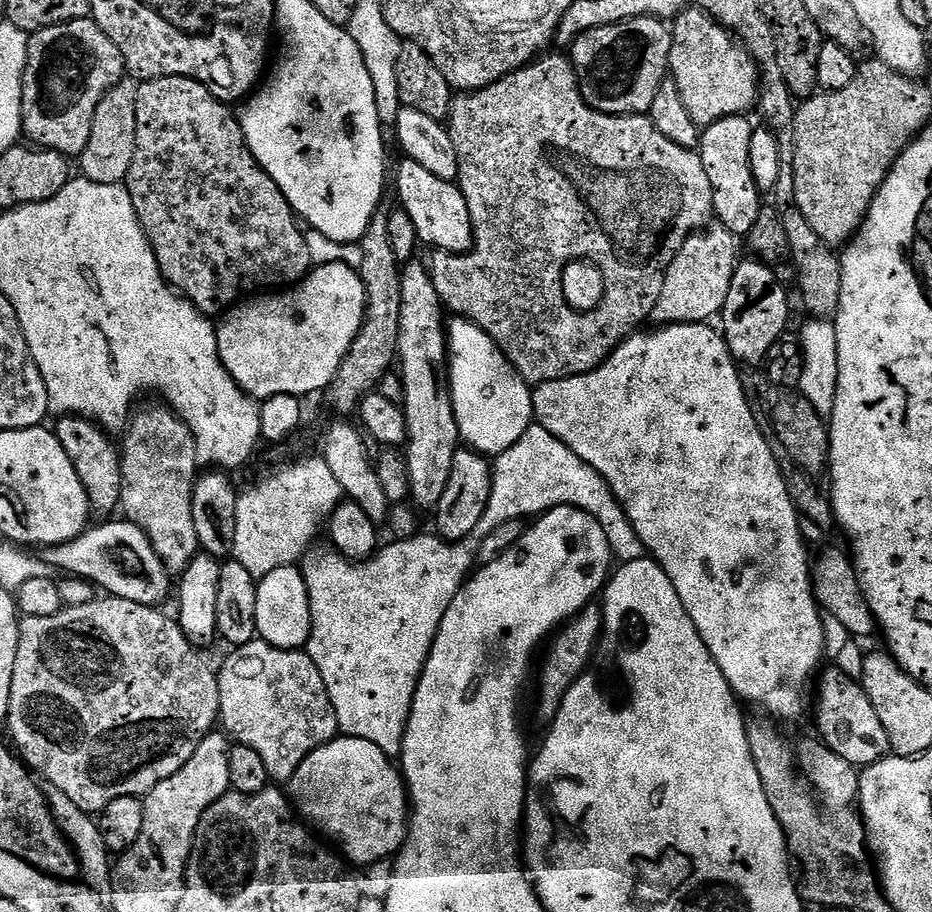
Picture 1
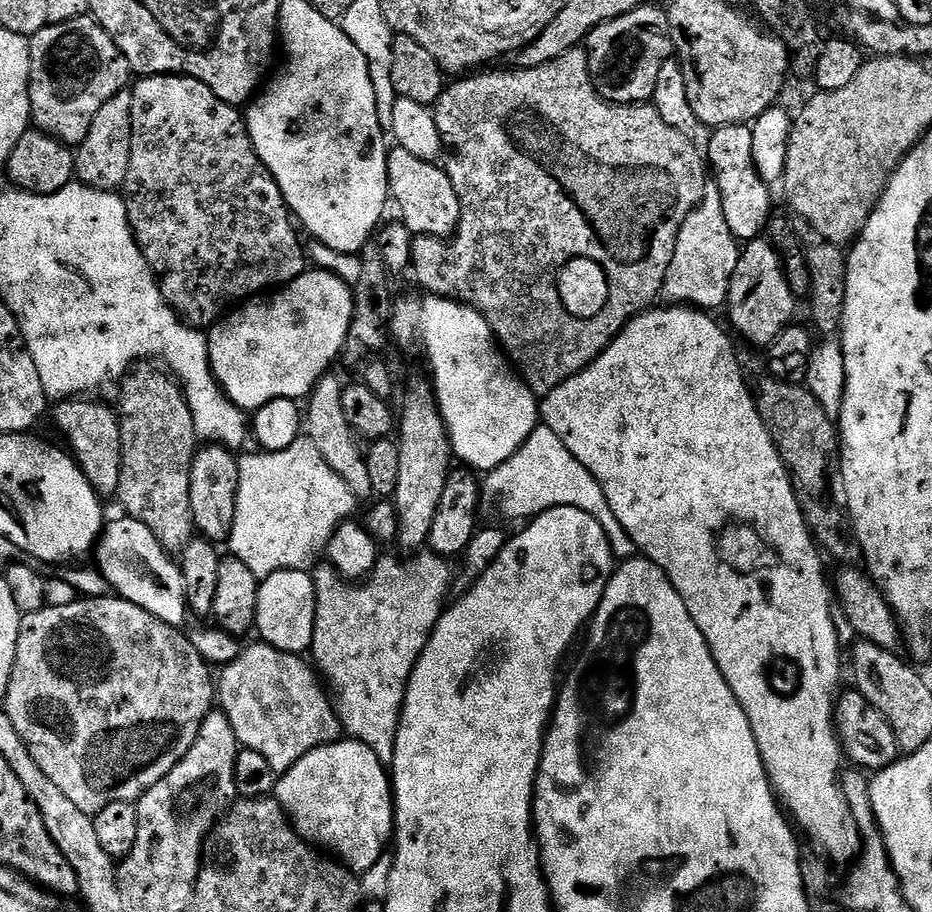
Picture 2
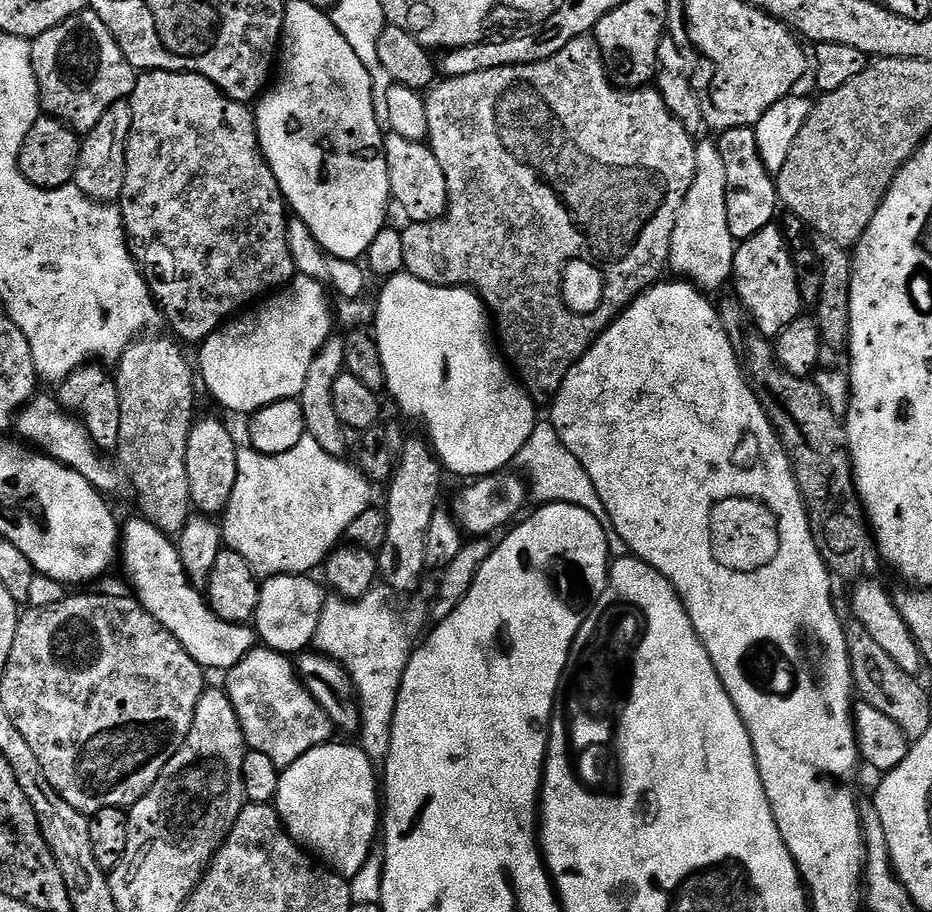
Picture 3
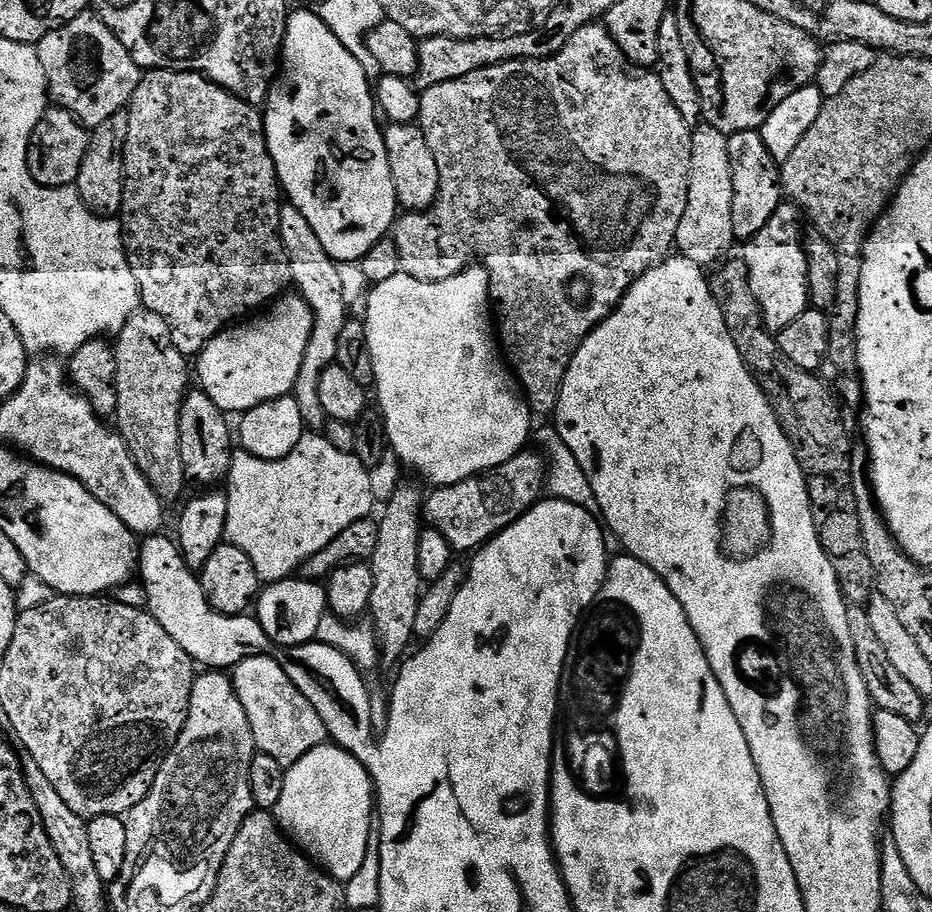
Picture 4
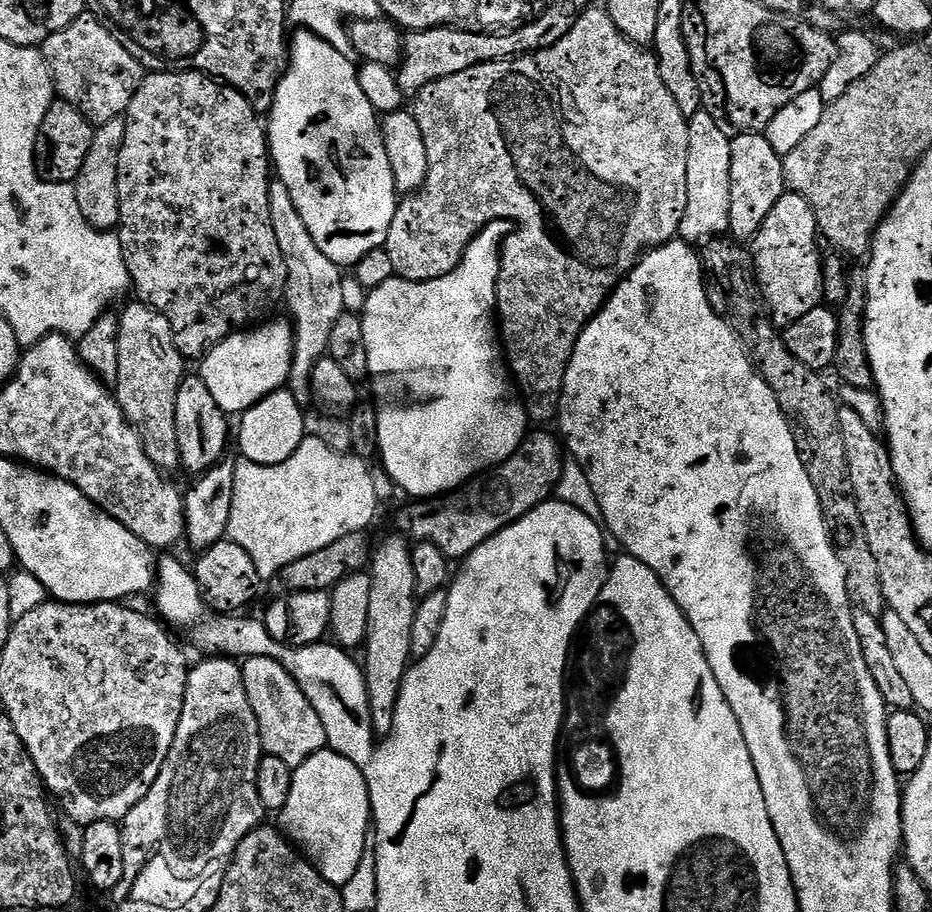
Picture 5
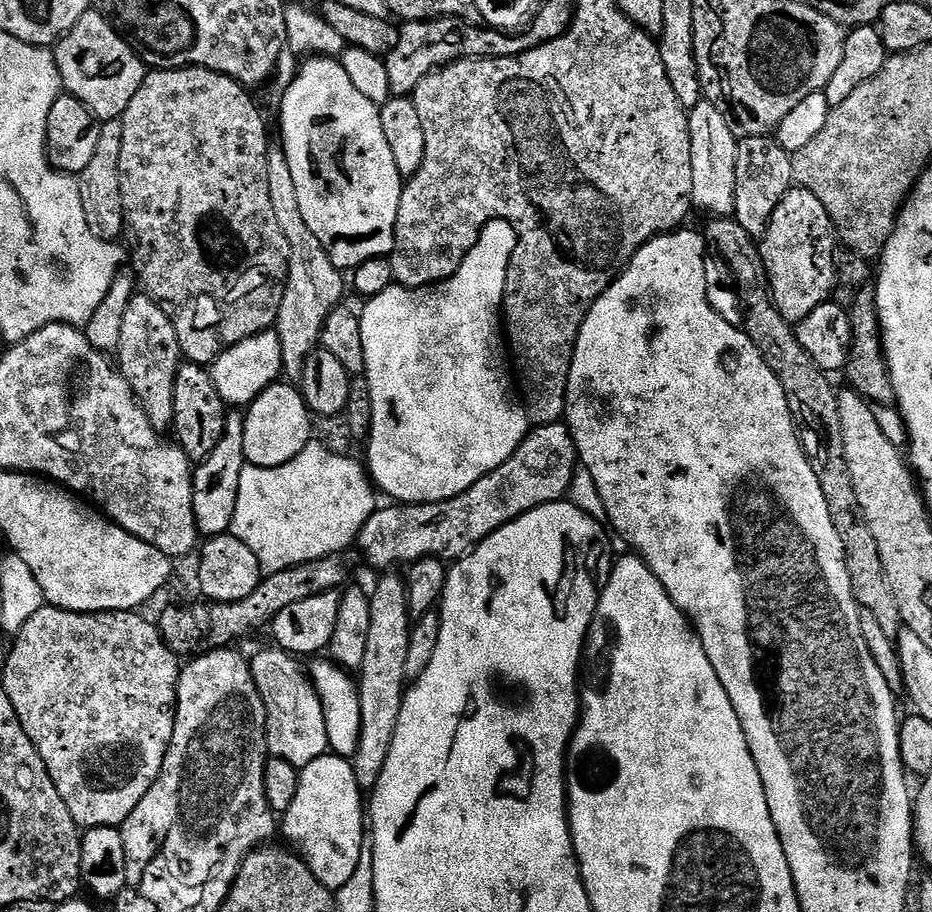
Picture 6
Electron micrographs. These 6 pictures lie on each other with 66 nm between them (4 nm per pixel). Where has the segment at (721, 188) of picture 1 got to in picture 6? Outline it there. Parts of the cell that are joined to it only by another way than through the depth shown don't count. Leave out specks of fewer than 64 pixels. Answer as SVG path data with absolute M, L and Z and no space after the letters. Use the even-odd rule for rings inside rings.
M745 136L737 139L734 158L734 218L746 234L763 237L770 218L793 187L792 156L772 136Z

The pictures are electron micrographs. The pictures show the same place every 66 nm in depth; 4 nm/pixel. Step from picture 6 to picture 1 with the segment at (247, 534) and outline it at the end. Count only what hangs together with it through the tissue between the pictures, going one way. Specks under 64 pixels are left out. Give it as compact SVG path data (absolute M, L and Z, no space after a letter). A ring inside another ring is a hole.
M323 455L308 456L305 460L296 460L285 468L269 474L265 480L252 484L239 493L236 501L236 517L238 526L234 530L234 550L232 556L250 574L257 578L270 574L279 568L291 568L303 561L306 553L317 543L316 535L332 519L332 512L342 503L342 493L338 486L338 478L326 466Z

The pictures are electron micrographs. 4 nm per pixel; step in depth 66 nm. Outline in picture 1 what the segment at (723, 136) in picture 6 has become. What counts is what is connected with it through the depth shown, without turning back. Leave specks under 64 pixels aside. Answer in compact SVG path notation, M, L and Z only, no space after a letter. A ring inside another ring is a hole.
M712 222L699 232L693 232L688 240L678 250L674 262L670 262L670 270L666 274L666 282L662 282L662 294L658 294L658 302L654 306L650 317L651 323L656 326L665 324L699 324L711 321L711 316L719 317L724 311L726 294L730 294L730 282L734 278L734 270L738 263L736 256L737 237L732 235L726 226L719 222Z

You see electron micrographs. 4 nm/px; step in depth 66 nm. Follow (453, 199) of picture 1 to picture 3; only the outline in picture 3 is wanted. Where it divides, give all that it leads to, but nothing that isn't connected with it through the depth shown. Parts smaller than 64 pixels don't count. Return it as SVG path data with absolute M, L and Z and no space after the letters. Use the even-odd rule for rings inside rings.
M388 134L384 138L384 153L392 191L391 199L395 207L397 204L414 224L430 224L441 219L448 211L446 174L442 174L442 166L438 166L438 158L434 158L427 143Z

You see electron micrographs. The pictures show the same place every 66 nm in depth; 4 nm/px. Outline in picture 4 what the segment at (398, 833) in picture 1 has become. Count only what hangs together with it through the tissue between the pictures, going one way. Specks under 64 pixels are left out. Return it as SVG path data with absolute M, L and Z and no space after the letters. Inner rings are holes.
M331 742L319 744L306 758L294 762L286 774L286 787L282 790L282 799L274 809L276 823L281 832L291 838L297 849L309 860L323 868L328 875L338 881L346 882L358 874L362 867L362 858L374 830L374 785L364 763L352 756L344 748L338 748Z

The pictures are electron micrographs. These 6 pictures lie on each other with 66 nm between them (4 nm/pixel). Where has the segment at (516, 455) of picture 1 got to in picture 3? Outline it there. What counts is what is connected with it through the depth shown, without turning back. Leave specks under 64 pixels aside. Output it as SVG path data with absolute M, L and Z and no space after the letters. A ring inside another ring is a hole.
M537 423L536 429L532 431L526 442L523 455L528 456L526 483L533 501L540 500L536 502L541 505L553 502L573 504L590 510L596 516L604 516L604 507L594 490L594 482L590 482L590 474L586 474L582 462L578 462L578 458L574 458L574 454L566 450L562 438L558 438L558 430L554 430L551 423Z

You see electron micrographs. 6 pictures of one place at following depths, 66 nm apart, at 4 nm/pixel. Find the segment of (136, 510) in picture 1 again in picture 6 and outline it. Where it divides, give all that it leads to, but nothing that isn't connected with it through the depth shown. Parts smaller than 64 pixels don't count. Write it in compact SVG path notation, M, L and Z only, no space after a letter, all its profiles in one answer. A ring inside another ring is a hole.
M143 294L133 296L122 318L122 338L118 349L118 367L126 378L136 401L157 430L172 428L174 418L174 378L182 363L180 343L168 315Z

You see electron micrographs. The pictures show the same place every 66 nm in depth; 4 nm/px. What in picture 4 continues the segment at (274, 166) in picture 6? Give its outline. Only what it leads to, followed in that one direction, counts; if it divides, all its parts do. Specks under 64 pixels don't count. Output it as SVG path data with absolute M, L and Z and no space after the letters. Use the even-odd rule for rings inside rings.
M291 202L285 203L280 210L280 237L290 262L292 284L299 296L310 306L314 318L314 330L306 346L306 358L302 358L302 366L298 370L294 395L298 410L302 410L305 429L320 430L325 427L326 417L318 396L318 386L322 383L324 371L336 363L338 334L342 334L342 326L350 319L350 306L346 298L342 298L342 281L338 274L337 261L332 260L326 250L322 250L318 234L314 234L310 222L302 218L302 214Z

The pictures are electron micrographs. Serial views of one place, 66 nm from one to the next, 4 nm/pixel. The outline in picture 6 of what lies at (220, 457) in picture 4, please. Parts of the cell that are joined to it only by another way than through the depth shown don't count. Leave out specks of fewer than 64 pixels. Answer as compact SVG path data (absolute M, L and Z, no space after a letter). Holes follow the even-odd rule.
M181 363L174 378L174 418L172 428L175 443L193 462L205 460L222 436L226 405L212 381L212 373L203 364Z

